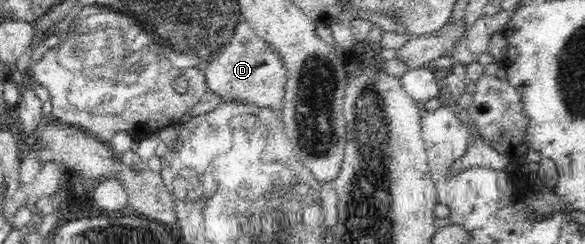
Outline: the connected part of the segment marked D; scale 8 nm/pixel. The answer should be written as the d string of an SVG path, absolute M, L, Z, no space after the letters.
M241 17L235 27L231 42L203 67L207 88L219 94L221 100L241 100L257 108L271 108L276 111L283 106L283 92L287 80L287 67L269 43L259 38L249 21Z

